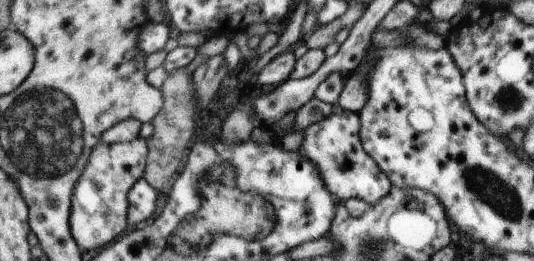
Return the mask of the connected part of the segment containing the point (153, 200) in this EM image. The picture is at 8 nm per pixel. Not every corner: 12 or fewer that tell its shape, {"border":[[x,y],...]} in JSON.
{"border":[[145,179],[129,193],[128,223],[151,219],[159,193]]}

